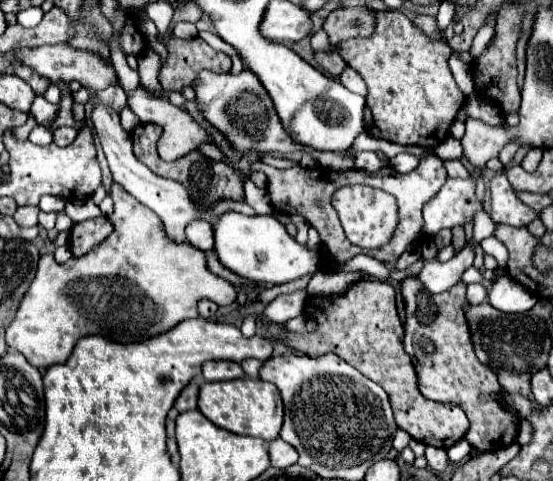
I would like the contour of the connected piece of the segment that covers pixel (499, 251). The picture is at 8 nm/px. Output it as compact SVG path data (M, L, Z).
M484 238L484 240L480 242L480 246L482 246L482 250L484 250L486 254L490 254L490 256L496 258L496 262L498 262L500 268L506 268L508 252L506 252L506 246L504 246L498 238Z

